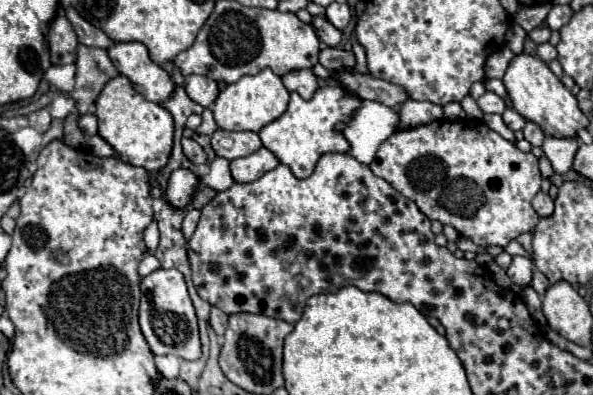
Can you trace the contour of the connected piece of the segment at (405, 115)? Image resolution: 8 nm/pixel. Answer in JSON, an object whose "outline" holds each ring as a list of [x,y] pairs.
{"outline":[[[407,100],[403,106],[397,110],[399,124],[397,130],[405,128],[417,128],[435,120],[443,118],[443,108],[433,104],[433,102],[417,102],[417,100]]]}

